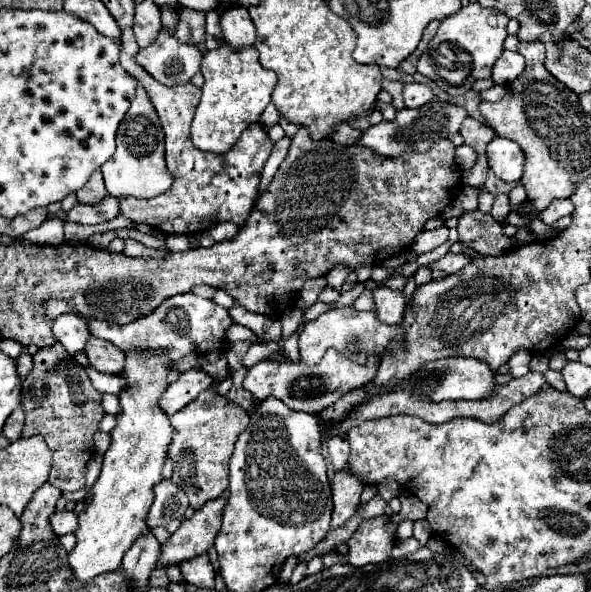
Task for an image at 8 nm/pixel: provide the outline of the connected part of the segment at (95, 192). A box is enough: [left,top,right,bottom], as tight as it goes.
[76,170,106,204]

